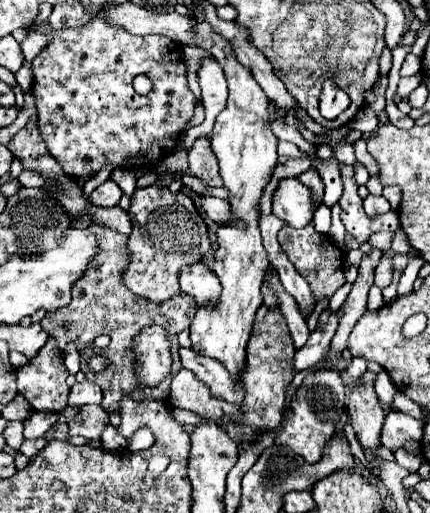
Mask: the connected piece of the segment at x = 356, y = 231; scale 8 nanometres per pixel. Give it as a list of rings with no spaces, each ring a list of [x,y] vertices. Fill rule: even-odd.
[[[340,165],[340,173],[342,173],[342,183],[344,183],[344,193],[340,197],[342,223],[356,241],[366,241],[374,231],[388,231],[388,229],[396,231],[400,227],[396,211],[388,211],[380,219],[368,219],[368,215],[362,209],[362,197],[358,195],[354,167]]]

